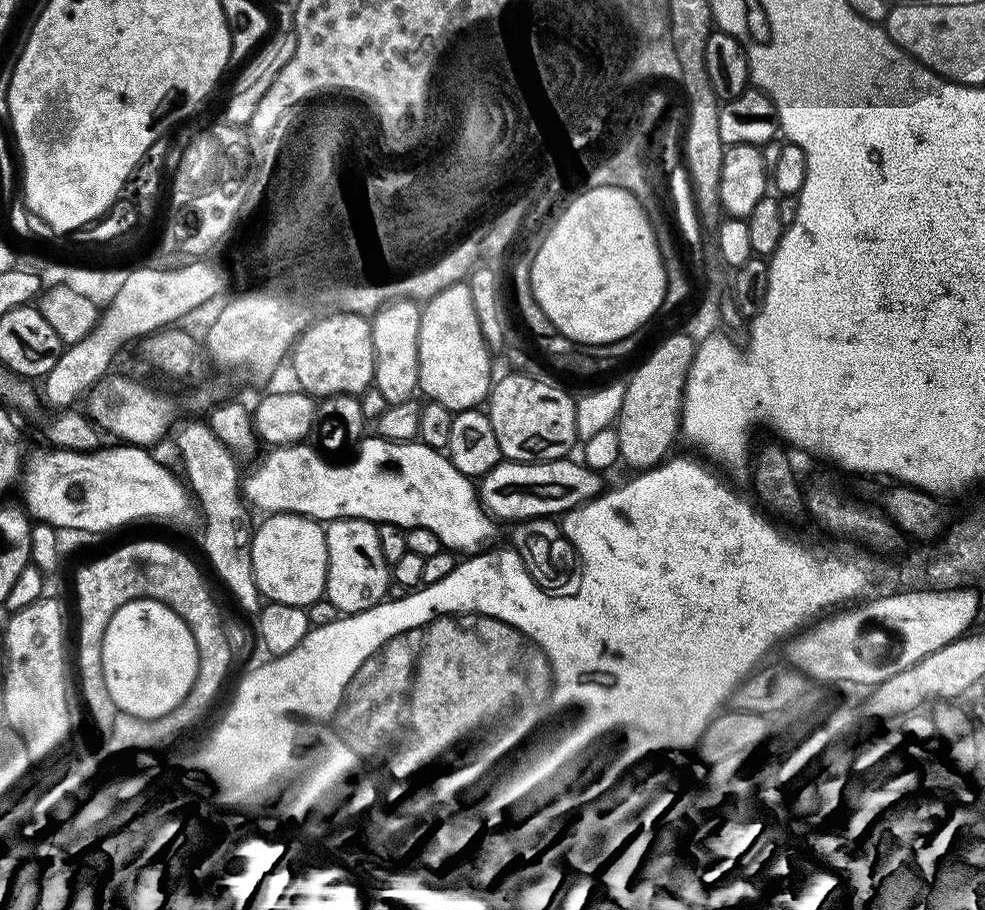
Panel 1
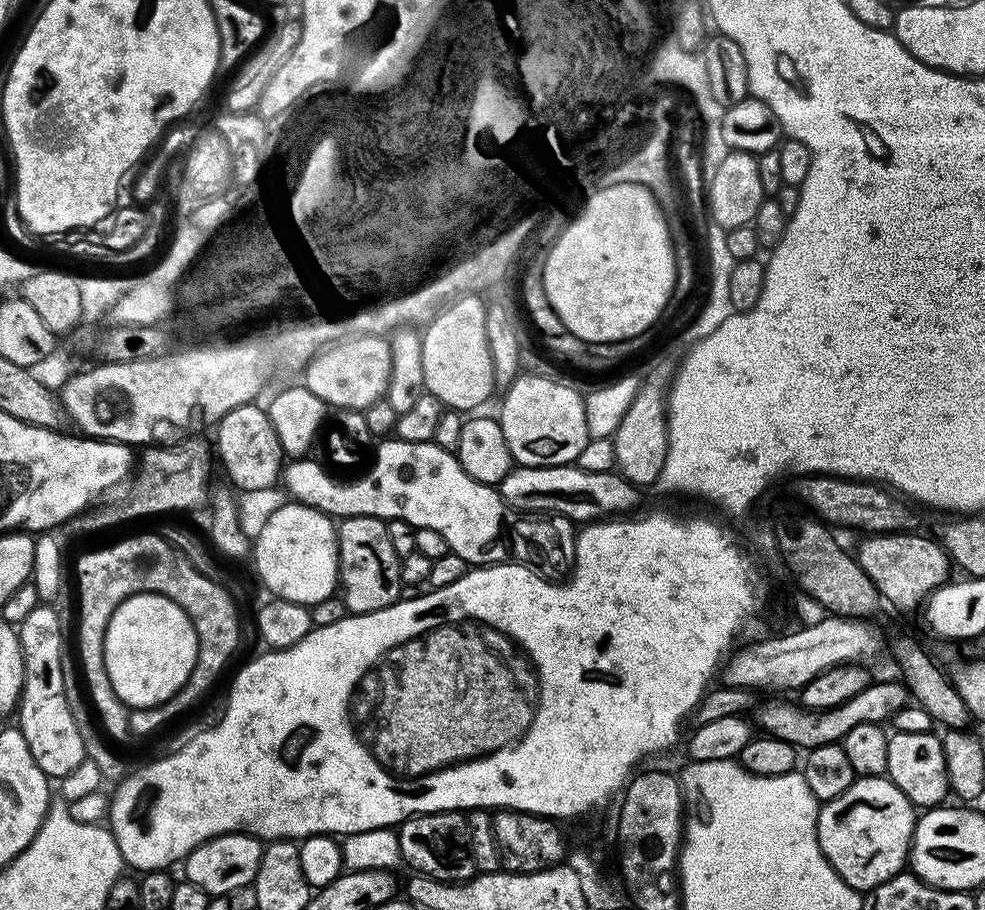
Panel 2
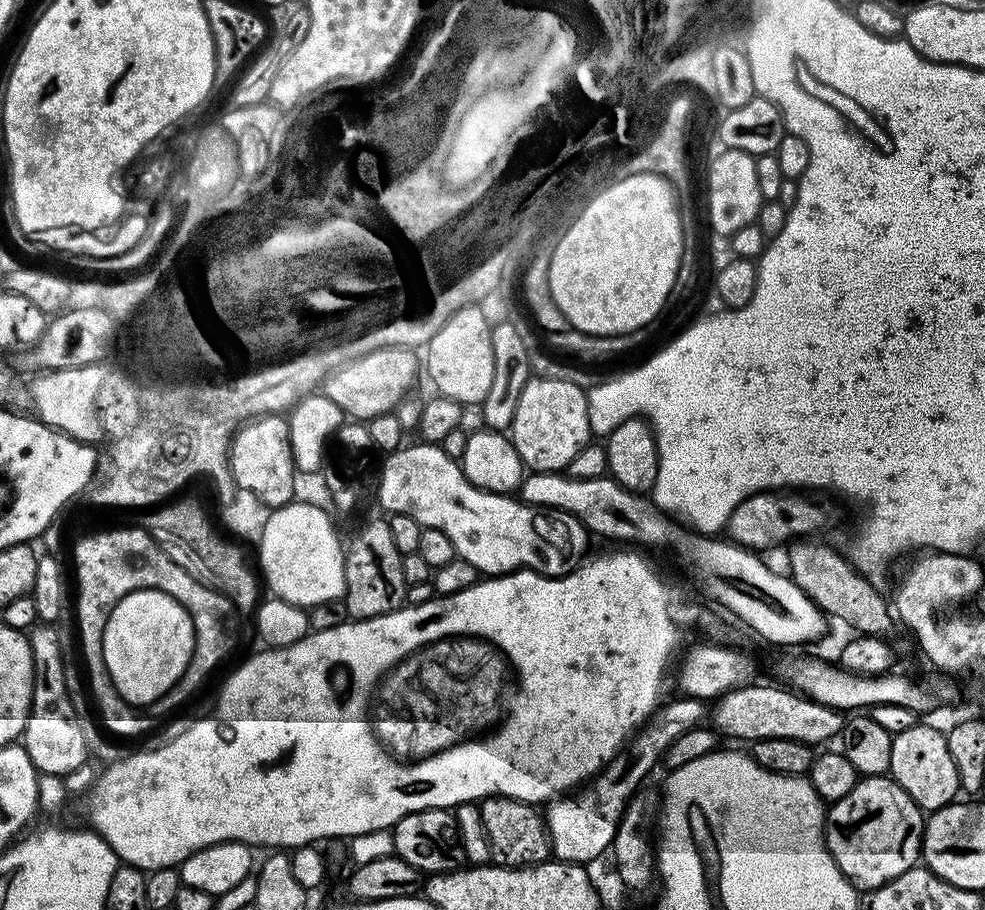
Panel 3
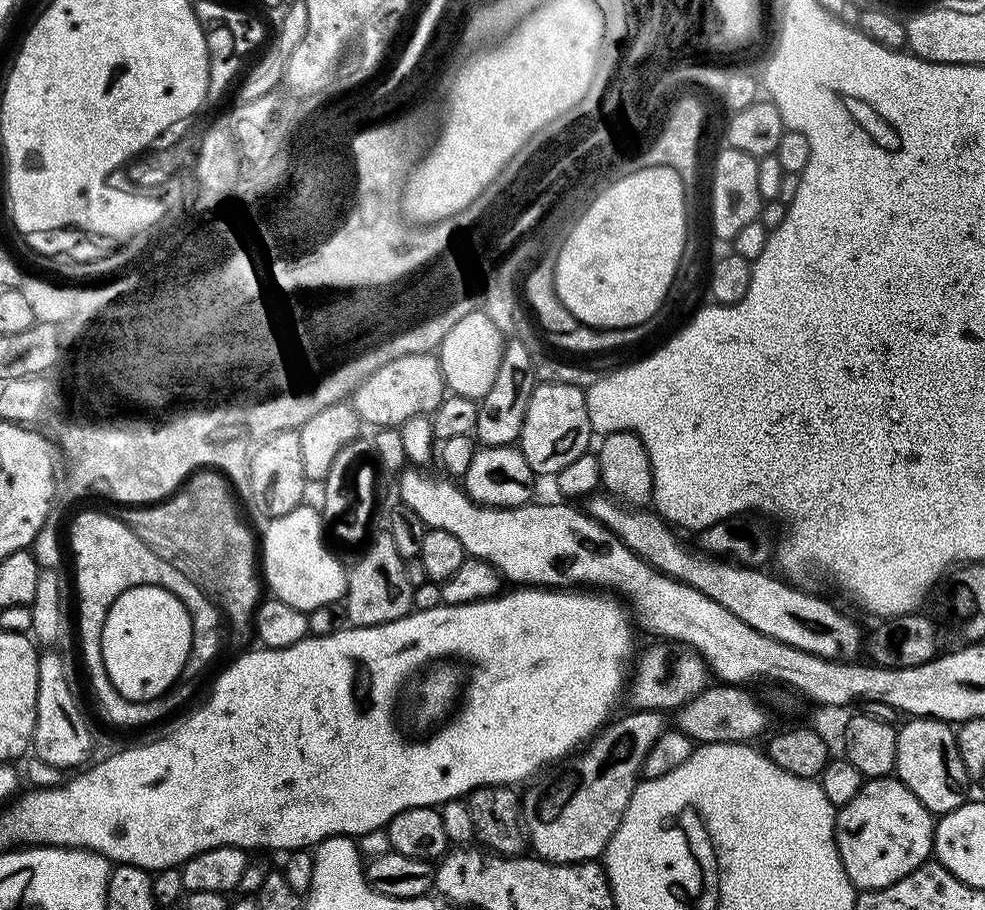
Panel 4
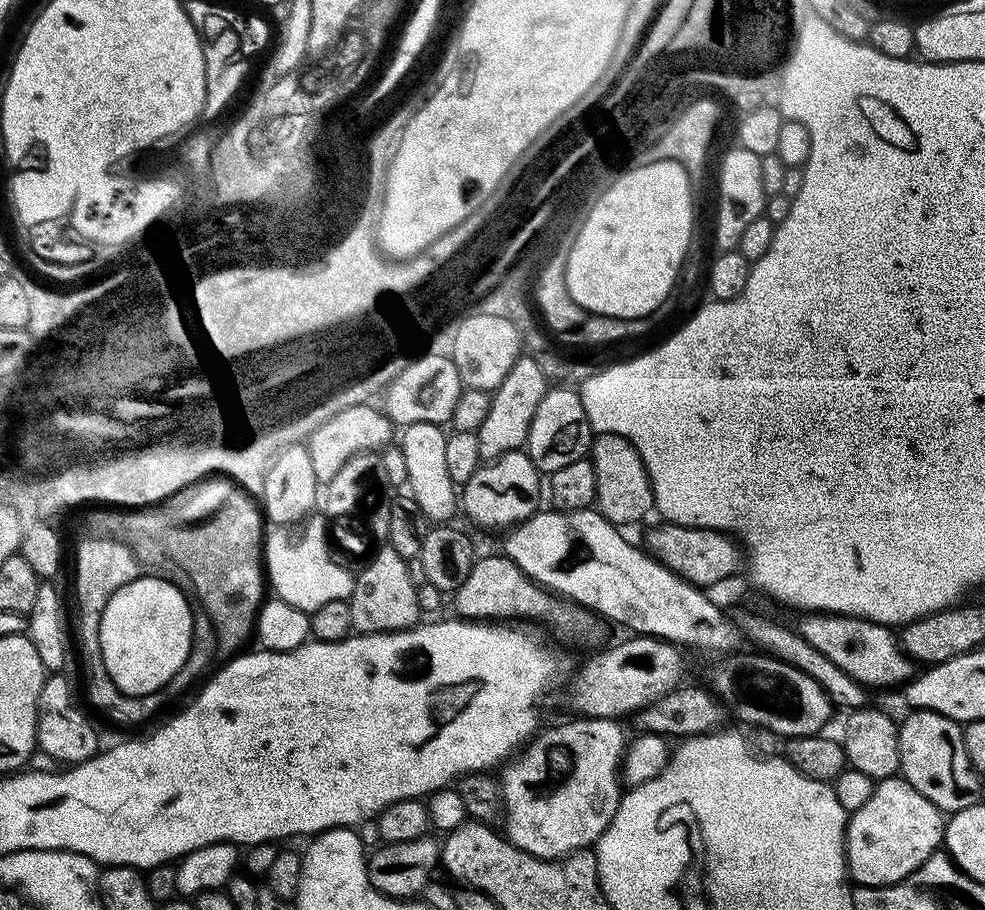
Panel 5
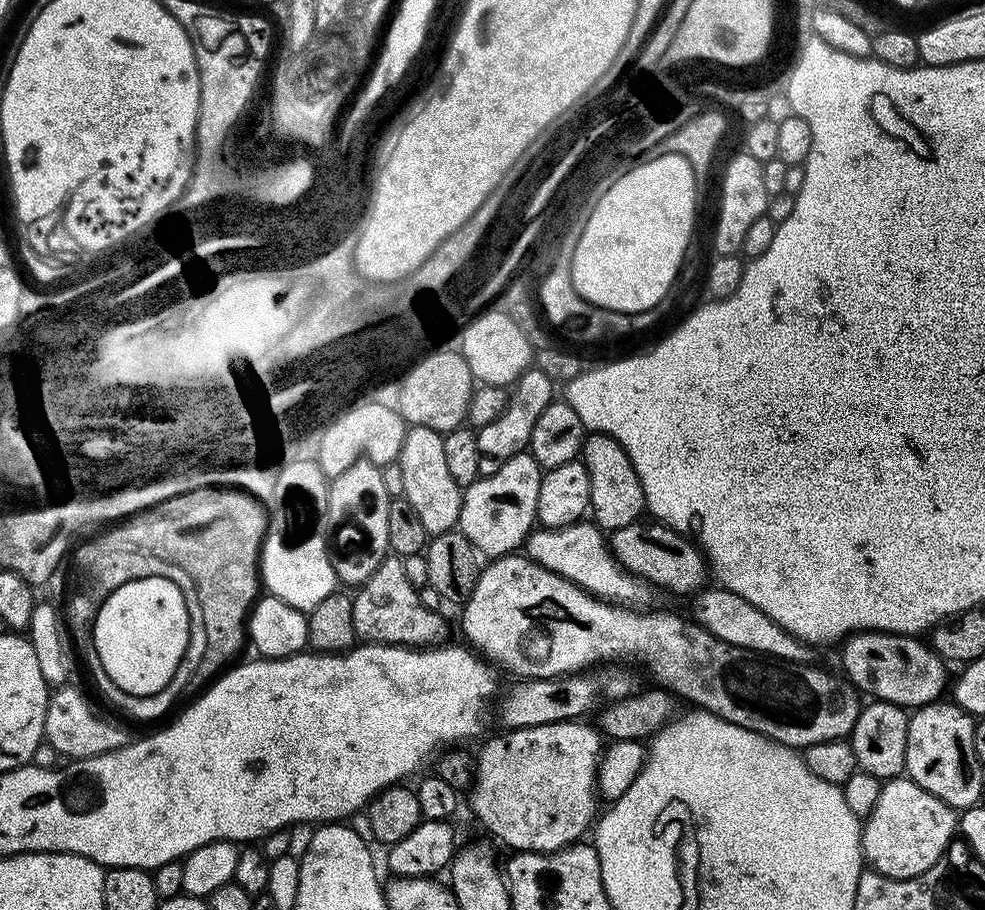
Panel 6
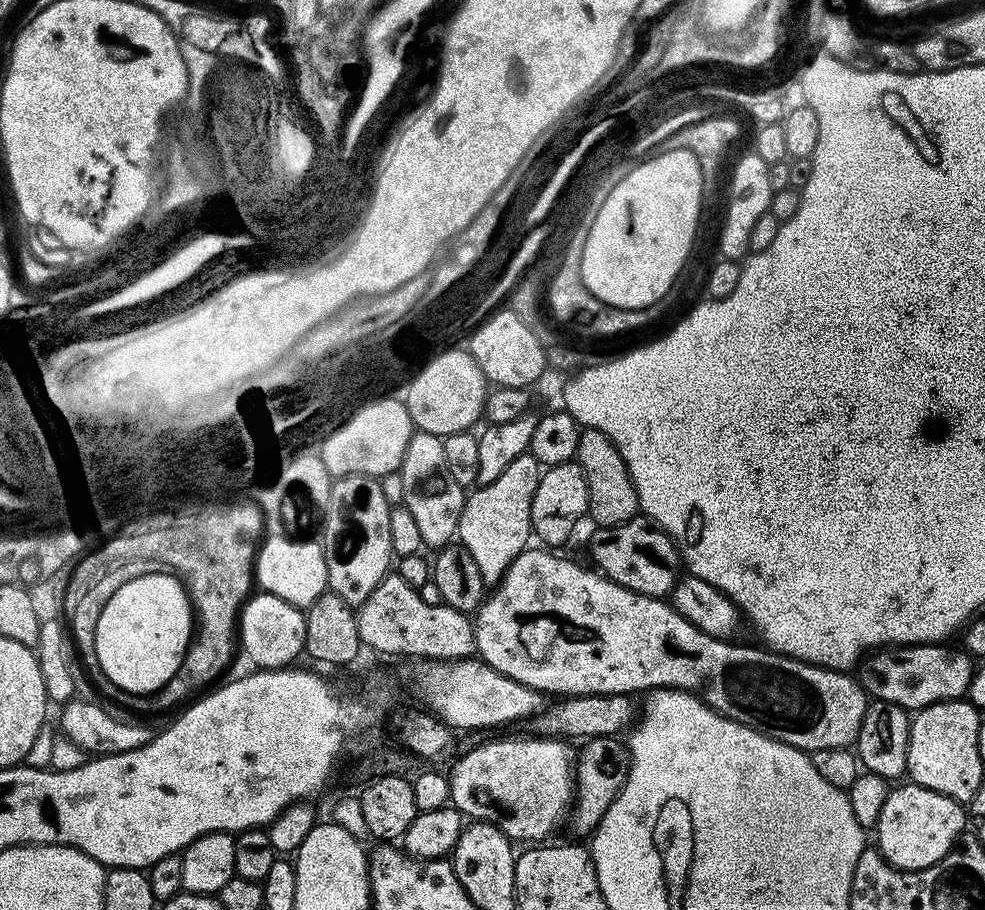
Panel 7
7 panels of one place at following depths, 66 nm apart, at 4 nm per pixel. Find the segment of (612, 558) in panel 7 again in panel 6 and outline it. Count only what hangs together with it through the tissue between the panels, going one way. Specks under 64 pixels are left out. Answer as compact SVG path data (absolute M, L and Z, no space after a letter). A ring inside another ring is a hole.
M637 522L630 526L622 526L622 530L611 533L610 547L612 555L616 558L616 563L627 568L634 576L640 577L642 580L648 581L653 589L665 588L668 592L692 592L705 587L706 581L710 576L710 565L704 559L703 552L691 539L687 540L683 531L669 528L668 525L659 522L651 522L652 524L644 524L645 522Z

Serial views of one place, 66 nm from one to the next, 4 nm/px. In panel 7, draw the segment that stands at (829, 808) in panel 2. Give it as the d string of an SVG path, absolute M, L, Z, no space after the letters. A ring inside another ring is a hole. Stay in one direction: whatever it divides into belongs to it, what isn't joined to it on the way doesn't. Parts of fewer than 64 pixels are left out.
M905 782L901 788L893 787L888 793L886 798L886 806L882 806L882 818L878 818L874 829L874 835L876 835L876 840L874 840L875 847L879 848L880 853L884 855L884 860L887 864L892 864L895 868L901 868L902 870L910 870L911 872L917 872L922 870L926 866L934 866L943 856L948 855L949 852L953 851L954 845L961 839L962 833L965 831L964 828L964 812L966 816L966 808L963 803L959 800L951 800L948 796L943 796L938 794L934 790L929 788L924 788L921 784L913 784L911 782Z

